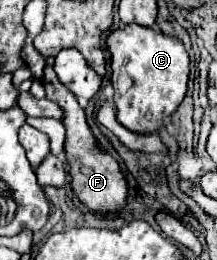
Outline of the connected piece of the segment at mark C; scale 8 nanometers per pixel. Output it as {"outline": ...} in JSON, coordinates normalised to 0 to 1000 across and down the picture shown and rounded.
{"outline":[[[627,88],[571,96],[562,112],[525,112],[498,135],[488,165],[516,212],[525,304],[553,288],[553,250],[590,219],[636,219],[636,304],[608,304],[608,327],[581,358],[544,350],[525,365],[544,412],[544,465],[599,504],[710,512],[747,481],[747,458],[793,442],[848,381],[876,273],[848,165],[811,142],[783,142],[700,104],[654,104]]]}

